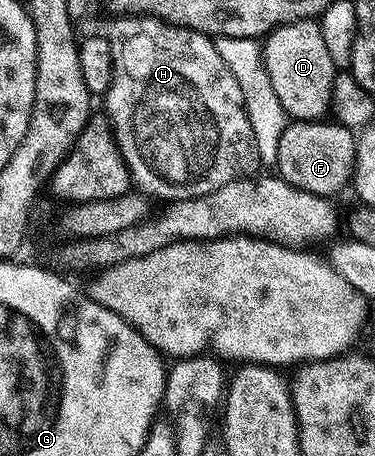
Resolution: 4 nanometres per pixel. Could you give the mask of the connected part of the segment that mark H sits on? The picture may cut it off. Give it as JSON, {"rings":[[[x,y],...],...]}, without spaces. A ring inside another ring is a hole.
{"rings":[[[124,16],[115,19],[113,23],[114,25],[108,29],[108,35],[114,59],[114,77],[110,83],[110,89],[106,91],[104,97],[104,103],[106,103],[104,115],[110,121],[110,128],[114,131],[114,142],[122,156],[122,161],[126,163],[126,168],[130,171],[133,187],[139,193],[145,194],[155,201],[158,199],[162,200],[161,202],[173,202],[203,196],[212,190],[220,190],[220,186],[228,186],[228,182],[233,180],[253,177],[259,171],[260,159],[249,116],[246,113],[245,99],[242,97],[236,78],[224,64],[224,59],[220,58],[220,54],[216,52],[213,39],[196,30],[177,28],[162,20],[153,20],[151,16]]]}

